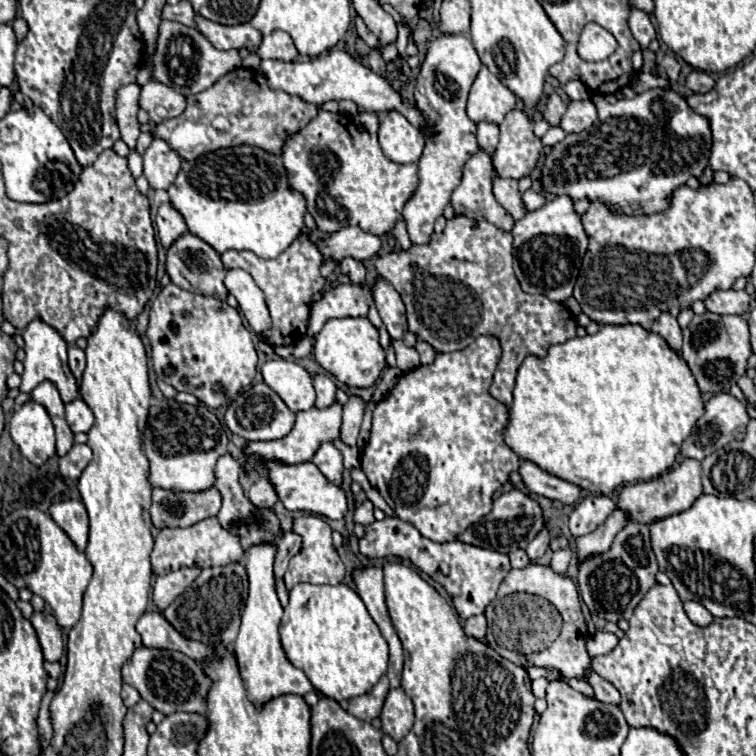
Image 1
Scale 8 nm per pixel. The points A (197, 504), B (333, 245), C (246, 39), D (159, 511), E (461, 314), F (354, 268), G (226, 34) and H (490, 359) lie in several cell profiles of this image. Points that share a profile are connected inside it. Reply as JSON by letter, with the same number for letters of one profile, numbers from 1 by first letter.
{"A":1,"B":2,"C":3,"D":1,"E":4,"F":5,"G":3,"H":6}

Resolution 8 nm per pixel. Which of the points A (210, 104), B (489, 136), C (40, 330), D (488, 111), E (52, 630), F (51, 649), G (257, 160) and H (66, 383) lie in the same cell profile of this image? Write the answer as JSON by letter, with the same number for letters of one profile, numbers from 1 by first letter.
{"A":1,"B":2,"C":3,"D":4,"E":5,"F":5,"G":6,"H":3}

